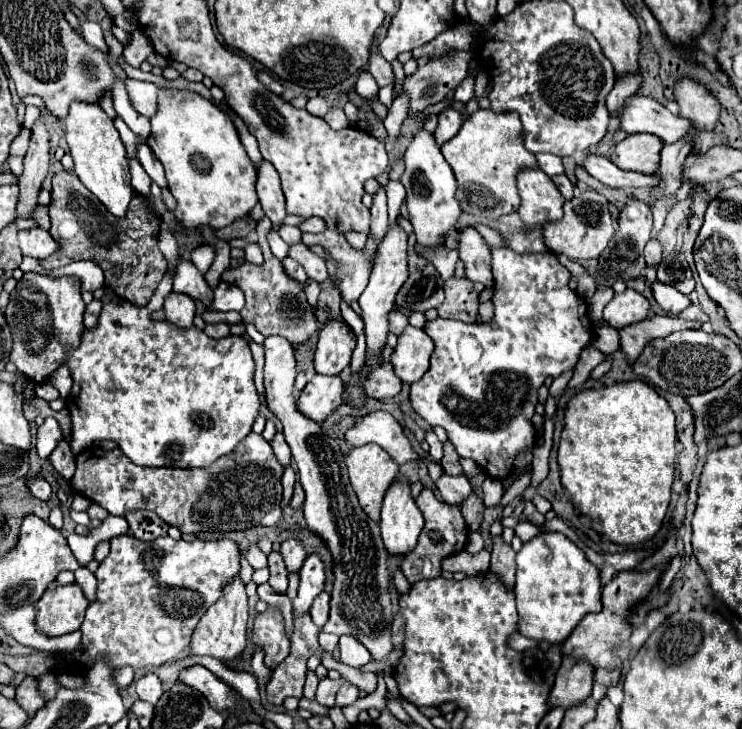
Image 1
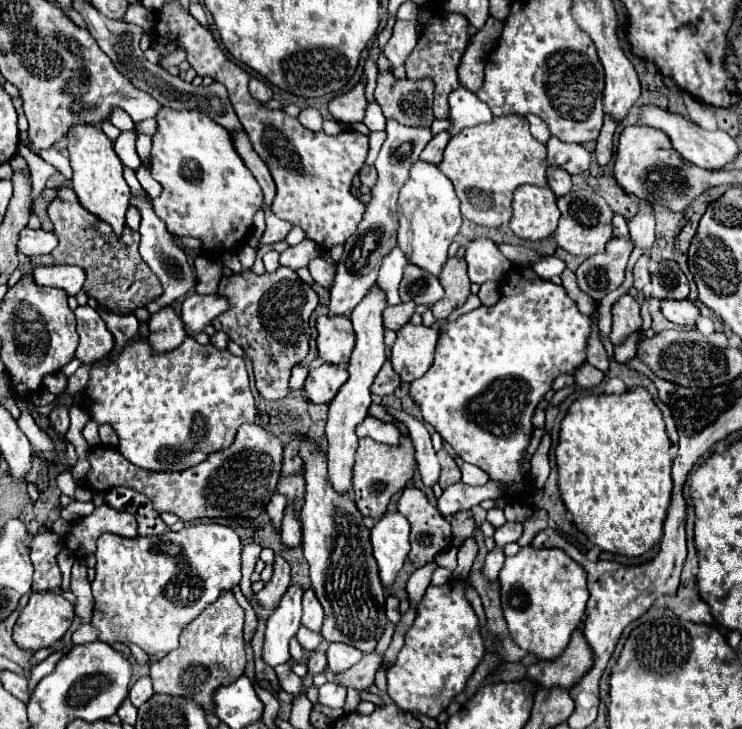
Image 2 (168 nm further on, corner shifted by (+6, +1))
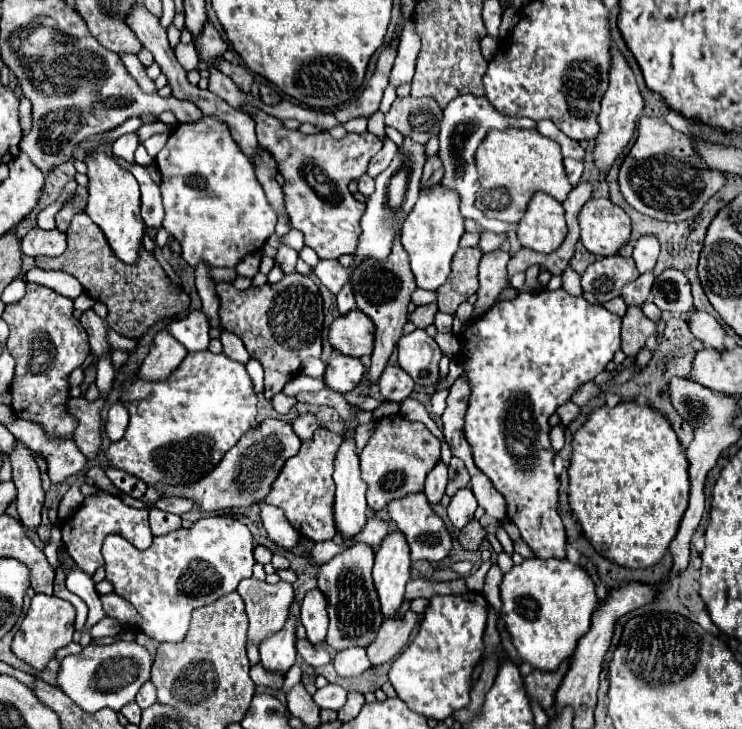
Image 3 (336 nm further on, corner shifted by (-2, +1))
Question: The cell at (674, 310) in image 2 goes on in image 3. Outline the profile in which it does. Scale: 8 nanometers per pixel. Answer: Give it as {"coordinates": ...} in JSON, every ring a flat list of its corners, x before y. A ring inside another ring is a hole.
{"coordinates":[[696,312,694,318,690,320,690,330,706,346,712,346,718,352,726,350,726,346,724,346,726,330,720,326,720,322,714,316,710,316,706,312]]}

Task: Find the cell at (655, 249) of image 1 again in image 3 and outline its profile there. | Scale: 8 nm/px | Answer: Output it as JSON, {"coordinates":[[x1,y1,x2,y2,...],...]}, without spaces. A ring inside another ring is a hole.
{"coordinates":[[652,272,640,274,634,282,626,284,622,288,622,298,624,298,626,306,642,306,650,296,652,284,654,284,654,274]]}

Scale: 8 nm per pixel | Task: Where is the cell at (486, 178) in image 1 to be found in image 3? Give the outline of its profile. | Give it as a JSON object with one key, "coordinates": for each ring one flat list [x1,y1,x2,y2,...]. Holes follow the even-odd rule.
{"coordinates":[[490,130,478,148,476,166,480,176,476,208,480,208,486,218,518,224,536,192,546,192,558,202,564,202,572,190,558,144,550,138,542,138,536,130]]}

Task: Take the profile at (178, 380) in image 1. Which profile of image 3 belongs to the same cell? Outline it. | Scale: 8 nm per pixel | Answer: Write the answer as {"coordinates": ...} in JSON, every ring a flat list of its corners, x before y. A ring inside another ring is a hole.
{"coordinates":[[210,350,188,354,168,380,142,382,134,376,132,380,128,380,120,400,130,410,130,424,124,437,112,443,106,451,107,462,102,468,126,470,150,486,192,484,212,472,220,464,222,456,240,440,240,436,244,436,254,426,258,404,246,368,226,358,224,354,212,354]]}

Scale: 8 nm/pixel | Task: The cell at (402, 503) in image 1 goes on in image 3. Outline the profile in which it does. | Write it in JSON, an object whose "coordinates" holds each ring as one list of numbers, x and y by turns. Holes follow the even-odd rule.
{"coordinates":[[402,532,388,534,376,552,374,562,374,588,378,592,380,610,384,618,396,620,404,600,404,588,410,580,410,548]]}

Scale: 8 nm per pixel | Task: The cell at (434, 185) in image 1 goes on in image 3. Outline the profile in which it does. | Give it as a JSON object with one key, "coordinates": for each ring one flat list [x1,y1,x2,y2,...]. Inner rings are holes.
{"coordinates":[[434,186,434,190,422,190,416,206,408,214,402,226,402,246,410,254,416,286,422,290,438,290,450,276,450,260,458,250,458,242,464,234,464,218,458,210,458,194]]}

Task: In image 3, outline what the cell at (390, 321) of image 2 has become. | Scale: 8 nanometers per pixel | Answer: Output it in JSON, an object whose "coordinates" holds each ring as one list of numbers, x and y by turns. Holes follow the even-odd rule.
{"coordinates":[[432,302,432,304,424,304,424,306,418,306,412,314,410,314,410,322,414,322,416,328,426,328,430,324,434,324,434,316,438,312,438,306]]}

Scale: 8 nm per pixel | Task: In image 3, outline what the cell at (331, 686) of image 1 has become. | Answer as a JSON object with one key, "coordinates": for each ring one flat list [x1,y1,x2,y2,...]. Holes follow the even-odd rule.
{"coordinates":[[406,610,402,620,398,620,398,622,382,622,374,642,366,648,372,666,392,662,402,652,404,644,410,638,410,632,414,630,414,626,418,626,418,620,420,620,420,616,416,612]]}

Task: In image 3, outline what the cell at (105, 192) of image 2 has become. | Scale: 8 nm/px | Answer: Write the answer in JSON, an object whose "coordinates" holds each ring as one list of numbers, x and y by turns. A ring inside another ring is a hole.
{"coordinates":[[104,152,90,154,86,158,86,166,88,166,88,180,90,180,88,184,90,196,88,196,86,214,106,234,106,240,110,242,110,248,116,254,116,258,120,258,122,262,134,264,138,260,138,250,140,250,144,230,146,230,146,224,142,222,142,216,140,216,138,182,134,182,134,176,122,170,114,162,114,158,106,156]]}

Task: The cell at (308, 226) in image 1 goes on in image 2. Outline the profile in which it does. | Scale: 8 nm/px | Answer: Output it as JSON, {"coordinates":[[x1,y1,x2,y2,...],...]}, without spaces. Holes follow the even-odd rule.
{"coordinates":[[268,208,264,212,266,212,266,230,260,238,260,248,283,241,286,234,294,228,294,224,290,224,286,220,280,220,280,218,274,218,274,214]]}

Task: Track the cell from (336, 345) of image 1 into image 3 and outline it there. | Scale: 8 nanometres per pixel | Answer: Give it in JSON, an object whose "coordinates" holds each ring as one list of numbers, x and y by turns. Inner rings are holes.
{"coordinates":[[350,310,350,314,344,314,340,318,336,318,330,326,330,344,340,350,346,356,354,356,354,358,364,358,372,354,372,346,374,346,374,322,362,314,360,310]]}

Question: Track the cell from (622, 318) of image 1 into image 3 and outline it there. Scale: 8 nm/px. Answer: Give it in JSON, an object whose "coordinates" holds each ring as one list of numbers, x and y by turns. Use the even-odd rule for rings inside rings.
{"coordinates":[[630,306,622,318,622,352,636,356,650,336,656,336,656,324,648,320,638,306]]}

